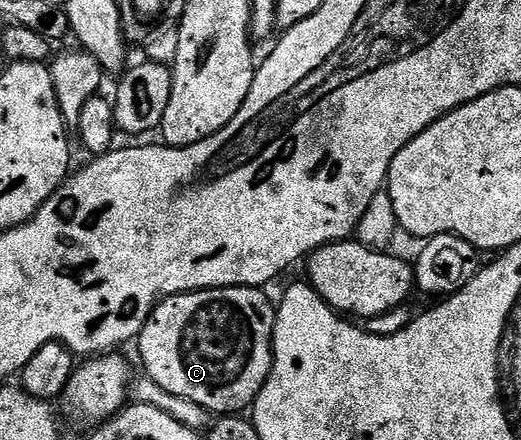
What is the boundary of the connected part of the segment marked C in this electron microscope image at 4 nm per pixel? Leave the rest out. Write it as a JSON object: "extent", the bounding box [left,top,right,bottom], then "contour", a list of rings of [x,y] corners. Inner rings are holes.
{"extent":[137,286,277,416],"contour":[[[222,286],[216,290],[191,290],[188,294],[175,294],[172,298],[164,298],[155,311],[149,316],[145,328],[139,334],[137,347],[139,346],[139,358],[143,361],[146,377],[152,378],[165,392],[173,392],[173,396],[185,396],[185,400],[193,400],[193,404],[201,404],[206,410],[215,416],[235,416],[243,409],[250,407],[255,397],[261,392],[261,388],[271,375],[271,337],[275,331],[275,315],[277,313],[273,302],[263,295],[262,289],[254,286]]]}

